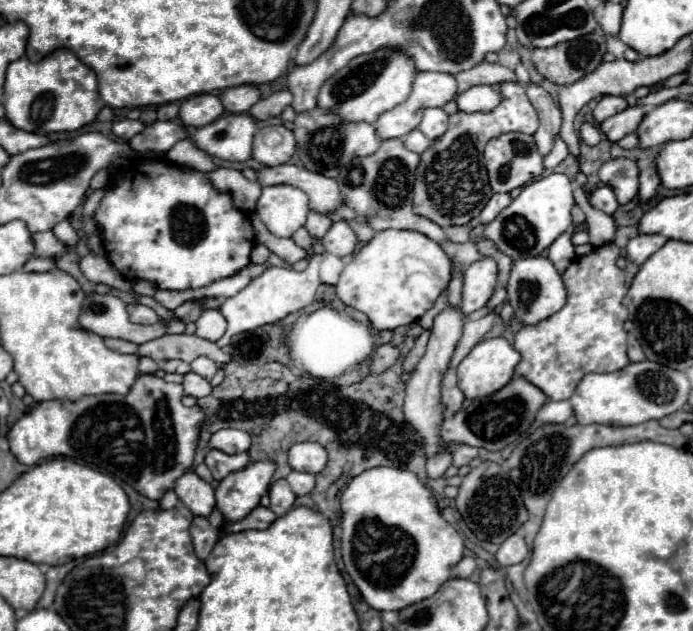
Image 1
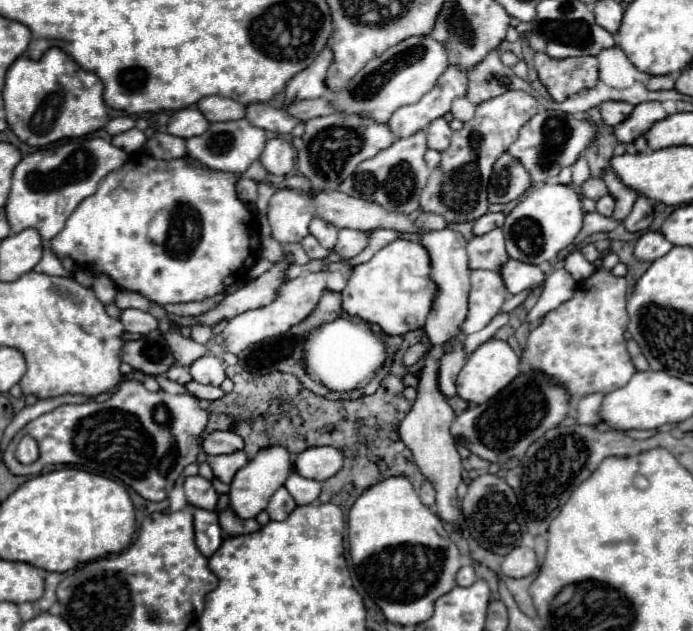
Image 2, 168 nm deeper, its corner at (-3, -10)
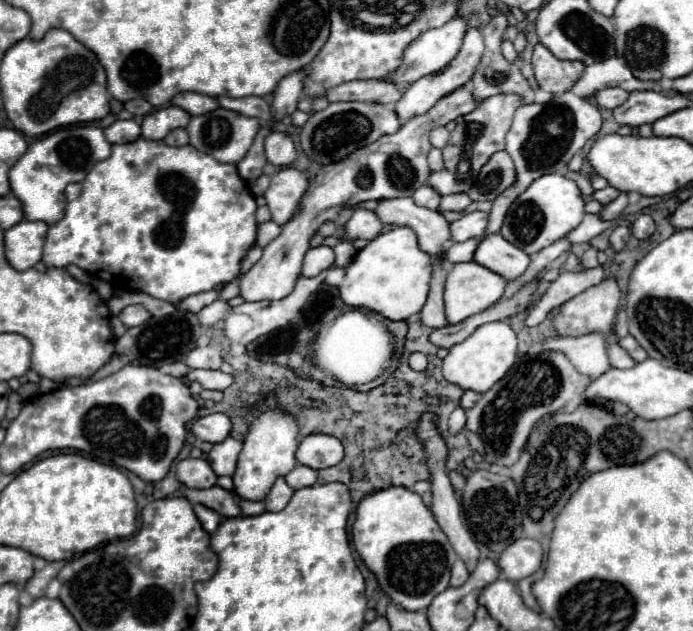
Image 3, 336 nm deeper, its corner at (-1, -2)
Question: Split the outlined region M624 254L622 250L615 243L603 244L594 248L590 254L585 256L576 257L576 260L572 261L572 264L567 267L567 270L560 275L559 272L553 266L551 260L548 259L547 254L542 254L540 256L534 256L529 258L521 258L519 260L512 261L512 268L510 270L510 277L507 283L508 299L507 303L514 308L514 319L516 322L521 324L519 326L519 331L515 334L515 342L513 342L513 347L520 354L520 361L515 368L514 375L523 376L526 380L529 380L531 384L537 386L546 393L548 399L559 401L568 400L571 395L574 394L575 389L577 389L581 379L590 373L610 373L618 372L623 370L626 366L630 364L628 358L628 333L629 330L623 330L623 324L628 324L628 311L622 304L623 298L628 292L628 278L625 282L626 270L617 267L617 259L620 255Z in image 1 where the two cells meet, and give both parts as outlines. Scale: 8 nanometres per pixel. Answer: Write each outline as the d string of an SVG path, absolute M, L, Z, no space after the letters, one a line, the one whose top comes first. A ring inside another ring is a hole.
M615 243L603 244L594 248L590 254L576 257L563 272L563 285L566 290L566 301L559 312L540 320L537 324L521 325L515 334L513 347L520 354L520 361L514 375L523 376L531 384L546 393L548 399L568 400L574 394L581 379L590 373L610 373L623 370L630 364L628 358L628 333L623 324L628 324L628 311L622 304L628 292L628 278L625 282L626 270L617 267L617 259L624 254Z
M547 254L512 261L507 292L507 303L514 308L514 319L521 325L533 325L545 320L559 312L566 301L562 275L557 272Z

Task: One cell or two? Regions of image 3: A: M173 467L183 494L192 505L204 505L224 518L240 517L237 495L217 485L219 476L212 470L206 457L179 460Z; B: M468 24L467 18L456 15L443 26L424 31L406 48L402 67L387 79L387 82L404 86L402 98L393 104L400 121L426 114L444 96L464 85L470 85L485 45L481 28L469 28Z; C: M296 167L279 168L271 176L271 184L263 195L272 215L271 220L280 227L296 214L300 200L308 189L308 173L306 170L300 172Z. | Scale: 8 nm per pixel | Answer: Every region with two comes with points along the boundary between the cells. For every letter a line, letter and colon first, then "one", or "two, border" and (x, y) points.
A: two, border (216, 485), (211, 485), (207, 488), (186, 486), (183, 488)
B: two, border (469, 28), (465, 32), (459, 50), (445, 66), (432, 73), (426, 73), (404, 88)
C: one

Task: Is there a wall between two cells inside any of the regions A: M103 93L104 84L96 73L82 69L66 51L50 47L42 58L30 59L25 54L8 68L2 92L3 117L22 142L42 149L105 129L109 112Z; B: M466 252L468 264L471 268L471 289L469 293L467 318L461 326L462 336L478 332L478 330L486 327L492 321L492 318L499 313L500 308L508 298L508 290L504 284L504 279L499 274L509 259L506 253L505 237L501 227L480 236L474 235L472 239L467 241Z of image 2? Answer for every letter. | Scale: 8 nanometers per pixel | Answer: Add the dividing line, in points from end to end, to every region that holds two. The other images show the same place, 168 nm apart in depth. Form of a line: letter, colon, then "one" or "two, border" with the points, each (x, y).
A: one
B: two, border (471, 269), (491, 269), (498, 273)

